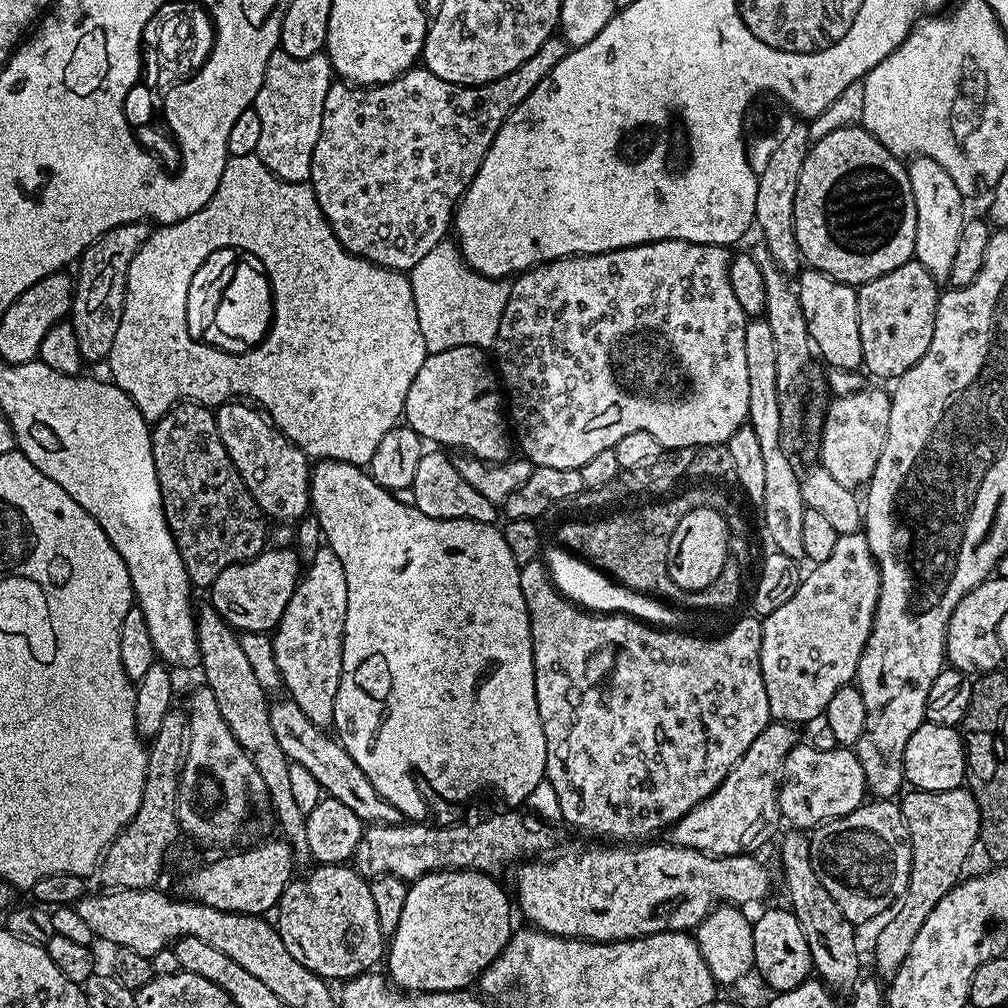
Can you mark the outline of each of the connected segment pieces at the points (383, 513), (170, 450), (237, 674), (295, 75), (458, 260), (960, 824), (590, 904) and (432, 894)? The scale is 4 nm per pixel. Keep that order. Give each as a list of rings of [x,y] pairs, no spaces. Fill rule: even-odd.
[[[322,460],[311,469],[311,473],[311,515],[316,515],[316,520],[320,523],[325,538],[328,539],[325,540],[327,547],[332,548],[334,554],[338,554],[338,558],[342,558],[342,570],[346,570],[346,626],[342,646],[342,678],[338,682],[338,694],[334,698],[334,718],[331,722],[340,745],[348,752],[356,752],[364,736],[368,736],[368,740],[376,740],[376,736],[380,736],[380,716],[388,716],[388,720],[392,720],[392,728],[400,728],[404,720],[416,720],[416,724],[408,724],[408,728],[412,728],[412,740],[424,740],[424,752],[420,752],[420,760],[416,760],[416,766],[424,768],[427,776],[432,776],[432,780],[436,780],[436,788],[440,788],[444,796],[468,796],[468,792],[480,794],[483,793],[483,788],[493,788],[508,803],[505,805],[523,805],[534,790],[534,786],[538,786],[538,782],[546,778],[544,775],[546,734],[542,734],[542,718],[538,714],[534,690],[532,635],[526,602],[522,598],[522,586],[518,586],[520,565],[516,563],[514,554],[510,554],[510,546],[506,546],[503,531],[496,524],[430,518],[430,514],[422,514],[422,510],[418,510],[411,503],[403,504],[399,495],[378,486],[374,477],[359,464]],[[456,712],[460,712],[460,760],[464,760],[464,752],[472,748],[472,768],[468,768],[468,764],[460,764],[460,768],[464,768],[464,772],[460,772],[460,780],[448,780],[448,776],[444,776],[444,768],[448,768],[448,760],[456,760]],[[444,736],[448,736],[448,752],[440,756],[440,748],[444,748],[440,740],[444,740]]]
[[[195,402],[175,404],[164,417],[155,421],[151,433],[154,470],[168,529],[178,546],[188,579],[197,589],[211,589],[214,578],[218,578],[226,566],[245,564],[265,551],[264,539],[269,539],[270,532],[267,527],[264,529],[264,511],[258,502],[254,502],[246,482],[242,482],[230,454],[226,454],[226,446],[222,446],[222,438],[218,434],[215,411],[209,405]]]
[[[210,602],[195,609],[196,633],[200,643],[200,668],[204,672],[203,683],[214,694],[218,701],[218,710],[222,710],[222,718],[226,718],[226,726],[238,738],[242,750],[258,770],[264,783],[266,800],[272,803],[272,812],[276,815],[276,824],[281,828],[283,839],[292,847],[292,859],[297,865],[313,863],[310,845],[306,842],[306,813],[300,809],[293,797],[290,787],[290,766],[292,761],[282,754],[282,746],[278,746],[278,738],[270,726],[268,706],[270,696],[258,684],[257,675],[246,658],[240,645],[240,637],[235,628],[230,627],[214,610]]]
[[[279,50],[270,54],[270,62],[266,62],[266,74],[262,86],[256,95],[255,109],[258,118],[262,121],[262,134],[258,137],[258,146],[256,147],[255,155],[259,156],[260,161],[271,170],[280,180],[285,180],[291,184],[302,184],[312,179],[312,155],[314,154],[314,146],[318,146],[318,134],[322,130],[322,110],[326,106],[326,94],[330,90],[330,86],[334,82],[334,73],[332,63],[326,54],[319,56],[311,56],[310,58],[294,58],[291,54],[286,54]]]
[[[448,238],[411,268],[410,279],[414,306],[418,306],[418,326],[422,326],[422,338],[429,353],[454,350],[454,346],[488,350],[495,345],[508,301],[510,284],[507,279],[491,280],[475,272],[465,262],[459,247]]]
[[[961,786],[941,792],[908,790],[903,793],[899,801],[900,813],[904,824],[908,827],[912,865],[908,891],[900,897],[898,907],[882,922],[885,923],[874,938],[872,954],[877,972],[875,975],[881,981],[890,982],[897,976],[902,962],[910,952],[911,943],[922,928],[922,922],[926,922],[930,910],[938,906],[941,898],[955,884],[960,883],[962,879],[960,871],[963,870],[972,847],[974,849],[977,847],[980,839],[980,811],[975,795],[966,789],[967,787]]]
[[[648,842],[643,846],[608,846],[612,848],[588,848],[585,852],[568,852],[565,856],[556,856],[553,860],[544,860],[548,858],[532,858],[527,862],[521,863],[519,867],[515,869],[516,872],[516,896],[514,892],[514,904],[520,912],[525,916],[527,923],[533,928],[541,928],[544,932],[549,932],[555,936],[570,936],[574,940],[599,940],[601,942],[611,942],[614,940],[637,940],[640,936],[649,936],[650,934],[658,934],[659,932],[686,932],[691,933],[707,916],[712,913],[713,908],[717,906],[745,906],[744,904],[752,904],[755,900],[760,900],[768,892],[768,872],[762,865],[756,861],[757,857],[752,854],[745,854],[743,856],[707,856],[704,852],[698,850],[690,850],[689,848],[678,848],[671,842],[665,842],[665,844],[652,844],[656,842]]]
[[[445,870],[442,872],[427,872],[411,881],[406,894],[406,906],[402,910],[402,918],[398,922],[398,930],[387,941],[386,944],[386,965],[388,964],[387,975],[395,987],[413,994],[418,992],[458,992],[469,987],[468,983],[475,981],[481,972],[486,971],[498,958],[498,954],[506,946],[506,942],[512,936],[514,925],[512,925],[512,912],[514,916],[514,904],[508,896],[495,884],[491,875],[471,870]]]

